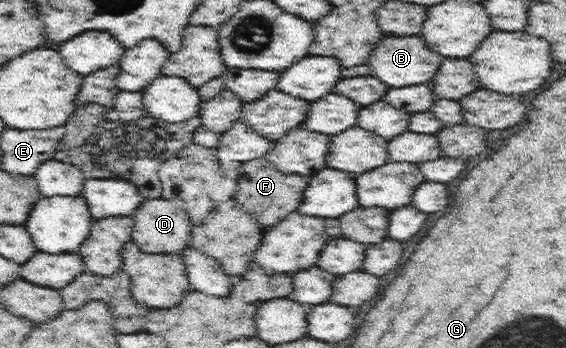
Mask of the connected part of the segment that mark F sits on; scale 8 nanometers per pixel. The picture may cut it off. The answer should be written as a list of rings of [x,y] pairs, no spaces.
[[[265,157],[246,162],[242,166],[241,178],[238,182],[236,197],[239,202],[253,212],[255,218],[267,228],[283,222],[289,214],[298,212],[305,198],[307,182],[311,176],[283,174],[270,160]]]

